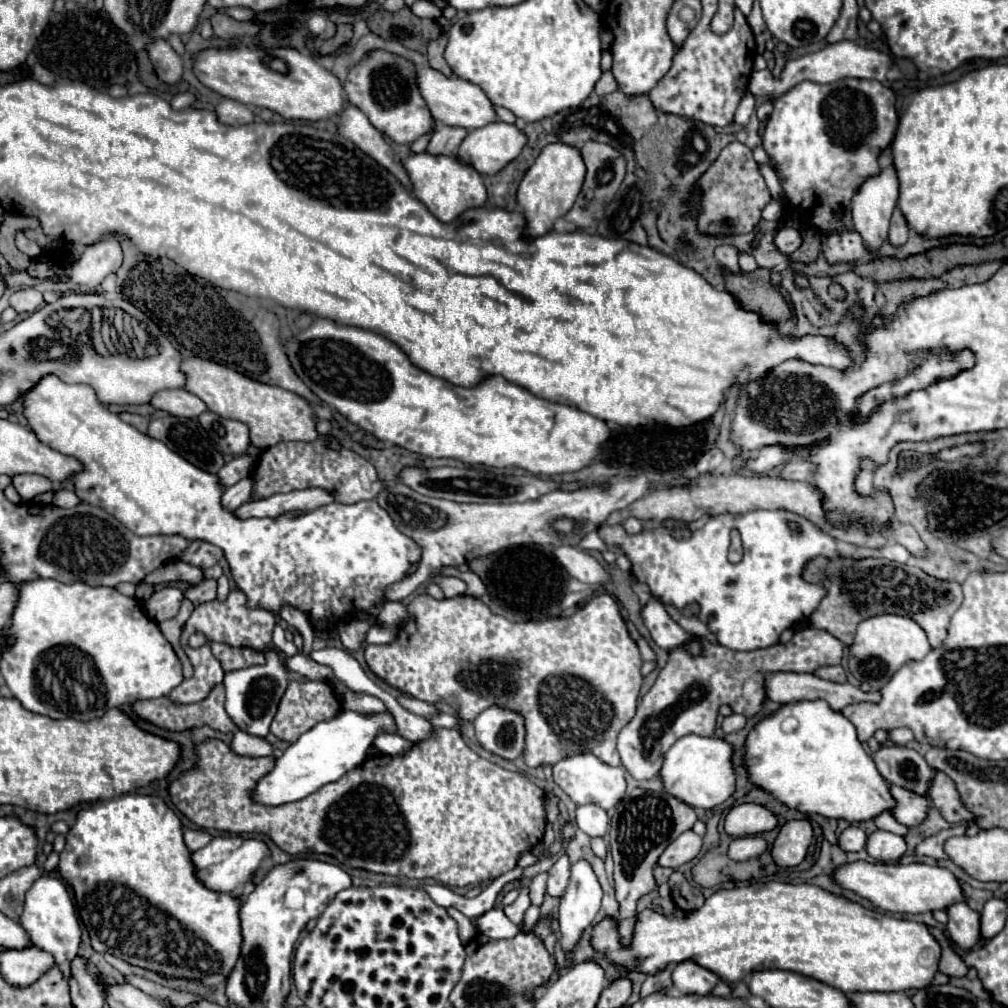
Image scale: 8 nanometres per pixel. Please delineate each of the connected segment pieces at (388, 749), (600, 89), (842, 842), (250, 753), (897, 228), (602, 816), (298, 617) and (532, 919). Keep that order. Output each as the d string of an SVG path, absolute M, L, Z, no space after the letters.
M381 733L375 741L375 747L383 753L383 755L405 755L413 743L409 739L403 739L401 735L389 735L389 733Z
M605 71L605 73L601 75L601 79L597 81L595 91L597 91L597 95L609 95L609 93L617 91L617 81L615 81L615 77L613 77L611 71Z
M855 825L847 827L839 837L839 847L843 851L863 851L865 843L867 843L867 835Z
M237 729L231 749L239 755L247 755L247 757L263 757L263 755L273 755L273 745L265 739L265 737L257 737L257 735L249 735L247 731Z
M897 209L893 213L893 219L891 219L891 229L889 229L889 243L899 247L899 245L905 245L907 243L907 235L909 235L909 227L905 223L905 217L901 215L901 211Z
M593 803L579 805L575 811L575 821L577 821L577 827L581 831L585 831L589 837L595 837L595 835L603 837L607 831L607 825L609 825L609 817L607 817L605 809L601 809Z
M285 607L281 611L281 617L289 623L289 627L295 627L303 635L303 653L309 657L311 645L313 645L313 625L309 623L309 619L293 607Z
M531 905L529 909L527 909L527 913L525 913L525 917L523 917L523 923L525 923L525 931L529 931L529 929L534 929L536 923L538 922L540 917L540 907L537 905Z

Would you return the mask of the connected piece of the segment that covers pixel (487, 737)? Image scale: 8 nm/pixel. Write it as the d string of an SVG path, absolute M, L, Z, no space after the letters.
M487 707L473 721L477 739L483 749L503 759L517 759L525 749L525 719L509 707Z

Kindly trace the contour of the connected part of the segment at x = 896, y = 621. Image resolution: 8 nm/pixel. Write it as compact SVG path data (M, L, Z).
M877 615L859 623L855 643L849 649L849 671L859 681L867 681L873 689L881 689L905 663L923 659L929 651L931 647L927 635L913 619L899 615Z

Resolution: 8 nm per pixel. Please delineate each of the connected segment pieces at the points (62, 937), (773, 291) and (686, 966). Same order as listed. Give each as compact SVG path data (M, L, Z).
M45 875L33 883L33 887L25 895L21 927L25 927L25 931L29 931L33 945L43 951L49 951L55 957L55 961L59 963L63 975L69 977L69 963L77 955L79 945L81 945L81 925L79 925L71 895L61 879Z
M757 269L753 273L733 275L727 273L727 291L735 295L741 305L749 311L757 311L763 319L785 323L791 319L791 307L779 293L779 289L771 283L769 269Z
M685 959L685 963L677 963L673 967L673 985L681 993L697 993L707 995L717 983L717 975L711 971L705 971L705 967L697 967L693 959Z

